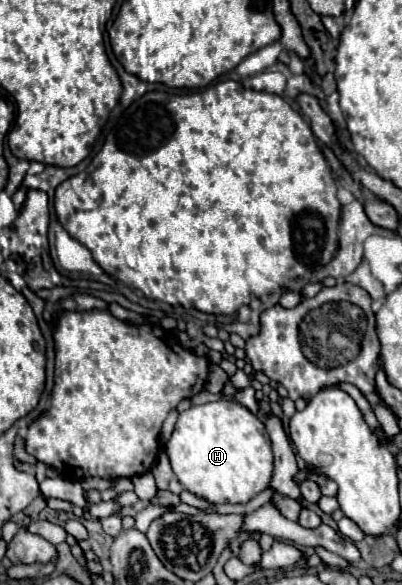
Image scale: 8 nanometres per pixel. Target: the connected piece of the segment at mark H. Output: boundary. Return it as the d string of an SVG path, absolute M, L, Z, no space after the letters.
M219 399L179 413L165 451L179 483L211 505L247 503L271 481L273 453L267 429L257 415L233 399Z

